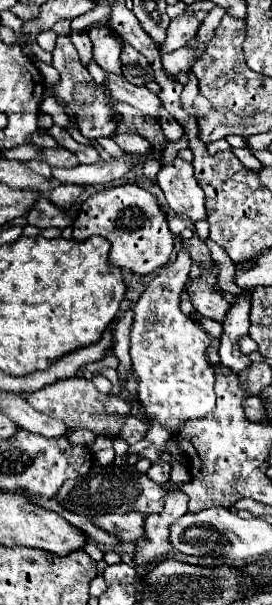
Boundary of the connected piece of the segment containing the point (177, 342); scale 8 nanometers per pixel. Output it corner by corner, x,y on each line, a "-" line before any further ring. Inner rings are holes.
180,249
176,261
158,271
134,307
134,325
130,335
132,369
138,377
136,399
144,407
146,415
156,417
170,435
180,429
182,421
204,417
216,407
214,369
206,359
210,337
198,323
180,311
180,293
184,291
190,265
190,255

